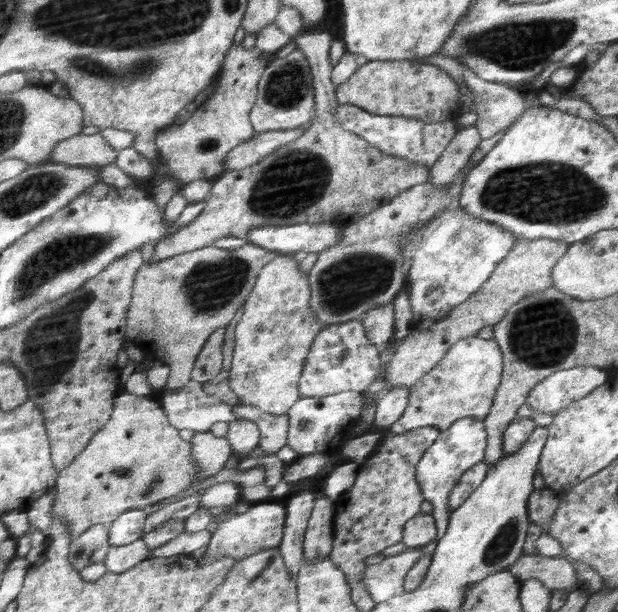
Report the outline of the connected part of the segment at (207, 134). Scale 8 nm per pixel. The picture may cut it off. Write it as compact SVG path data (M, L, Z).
M234 42L226 68L216 82L216 90L202 102L181 125L172 125L158 135L161 158L170 163L174 175L182 184L200 179L213 180L224 174L224 165L230 151L245 143L254 134L249 114L257 99L257 86L266 68L266 54L258 49L245 49Z

